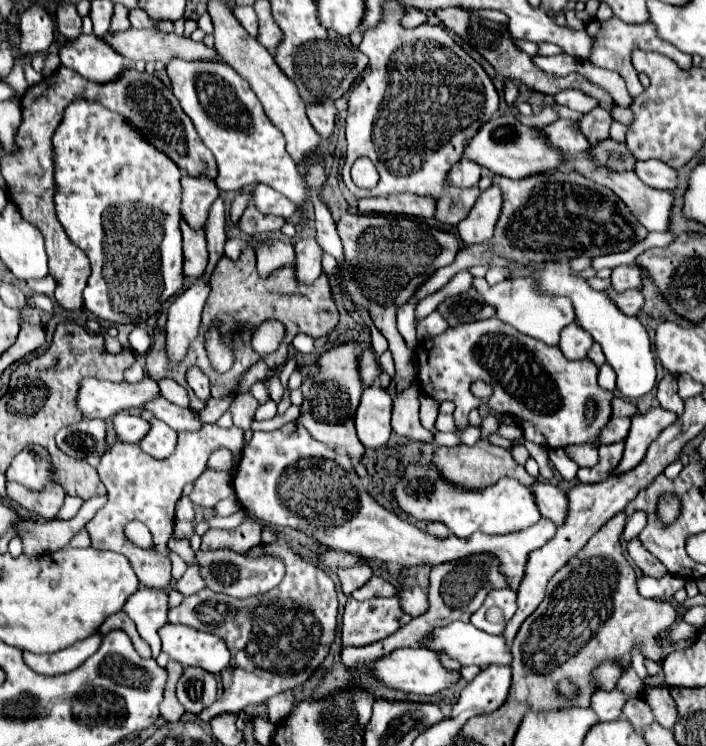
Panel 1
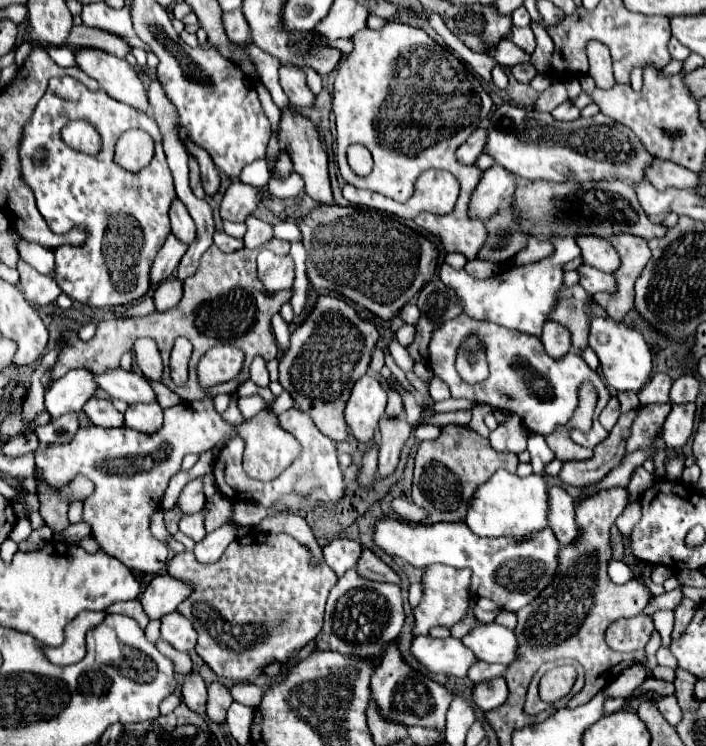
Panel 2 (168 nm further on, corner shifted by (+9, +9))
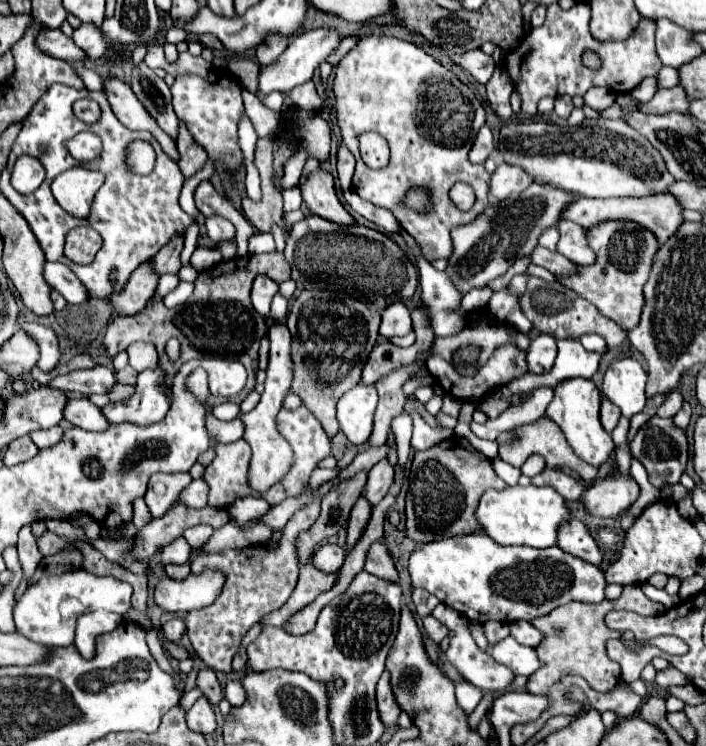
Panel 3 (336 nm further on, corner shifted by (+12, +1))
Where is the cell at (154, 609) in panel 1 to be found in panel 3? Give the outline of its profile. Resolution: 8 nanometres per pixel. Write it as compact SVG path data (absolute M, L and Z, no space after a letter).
M206 569L204 573L190 573L186 579L158 581L154 599L156 605L170 613L188 613L194 609L208 607L222 591L224 573Z

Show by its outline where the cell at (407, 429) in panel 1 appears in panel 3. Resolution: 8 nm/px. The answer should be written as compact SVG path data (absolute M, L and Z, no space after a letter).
M384 459L380 463L376 463L370 471L368 471L368 483L364 489L364 499L374 507L376 503L380 503L384 499L384 495L390 489L394 477L394 469L390 467L390 463Z

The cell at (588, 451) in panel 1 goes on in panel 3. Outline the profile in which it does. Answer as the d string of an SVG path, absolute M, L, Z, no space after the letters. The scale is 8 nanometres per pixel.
M540 417L534 423L512 429L512 441L498 445L498 457L516 468L521 468L530 455L544 457L544 463L550 469L568 467L568 469L576 471L584 481L590 481L590 483L596 479L596 473L598 473L596 467L592 467L592 465L584 463L580 457L576 457L576 453L568 447L568 441L564 439L564 433L560 431L560 427L556 427L556 423L552 423L552 419L548 419L548 417Z

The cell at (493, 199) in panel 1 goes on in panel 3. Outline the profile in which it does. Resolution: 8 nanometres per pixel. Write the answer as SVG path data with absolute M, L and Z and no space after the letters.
M502 163L494 175L492 175L492 183L490 183L490 189L492 189L492 197L502 201L506 197L516 197L520 195L534 179L524 171L520 169L518 165L508 165L508 163Z

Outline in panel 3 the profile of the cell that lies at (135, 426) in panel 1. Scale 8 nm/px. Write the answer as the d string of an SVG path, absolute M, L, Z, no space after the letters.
M86 397L68 399L68 407L64 407L64 419L88 431L106 431L110 425L104 421L102 411L96 405L92 405Z

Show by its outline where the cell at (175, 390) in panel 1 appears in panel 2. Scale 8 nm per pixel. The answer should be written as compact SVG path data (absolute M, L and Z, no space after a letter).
M137 339L135 345L133 345L133 351L135 351L135 361L137 361L141 373L149 381L161 383L163 363L161 363L161 355L157 351L155 341L153 339Z

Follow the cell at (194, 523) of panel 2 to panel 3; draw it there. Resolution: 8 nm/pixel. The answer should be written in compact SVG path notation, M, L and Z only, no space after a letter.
M178 537L176 541L172 541L170 545L166 545L162 549L162 565L184 565L190 557L190 545L184 537Z

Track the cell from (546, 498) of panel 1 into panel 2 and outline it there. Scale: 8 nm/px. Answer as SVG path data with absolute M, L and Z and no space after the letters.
M553 485L549 487L549 499L551 499L551 515L547 517L549 527L553 529L559 543L567 545L579 535L579 529L575 525L573 497L563 487Z

